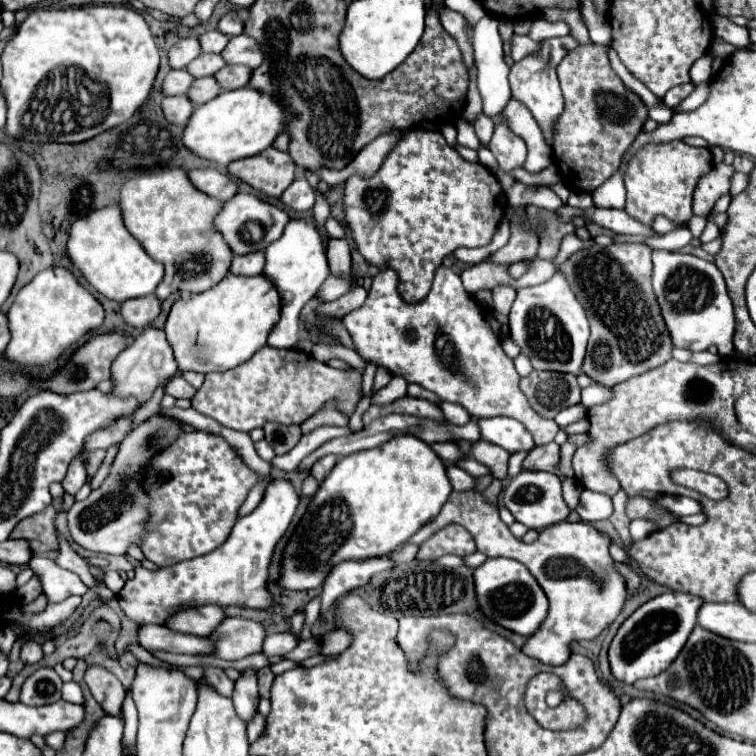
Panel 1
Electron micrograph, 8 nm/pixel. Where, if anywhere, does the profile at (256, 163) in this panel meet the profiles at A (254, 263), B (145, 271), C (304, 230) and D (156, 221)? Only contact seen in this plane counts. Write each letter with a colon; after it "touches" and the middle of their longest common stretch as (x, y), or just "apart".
A: apart
B: apart
C: apart
D: apart

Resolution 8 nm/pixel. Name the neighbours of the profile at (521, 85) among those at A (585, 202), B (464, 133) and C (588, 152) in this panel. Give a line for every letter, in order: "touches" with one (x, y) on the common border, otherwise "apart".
A: apart
B: apart
C: touches (561, 91)

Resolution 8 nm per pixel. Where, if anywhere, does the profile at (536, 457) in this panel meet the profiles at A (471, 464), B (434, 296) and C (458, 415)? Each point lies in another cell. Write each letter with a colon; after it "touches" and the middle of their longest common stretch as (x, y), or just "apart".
A: apart
B: touches (544, 444)
C: apart

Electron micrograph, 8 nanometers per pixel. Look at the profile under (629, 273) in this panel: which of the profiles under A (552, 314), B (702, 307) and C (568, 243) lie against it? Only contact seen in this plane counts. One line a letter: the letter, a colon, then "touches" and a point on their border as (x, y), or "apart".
A: touches (584, 309)
B: touches (658, 302)
C: touches (576, 252)

